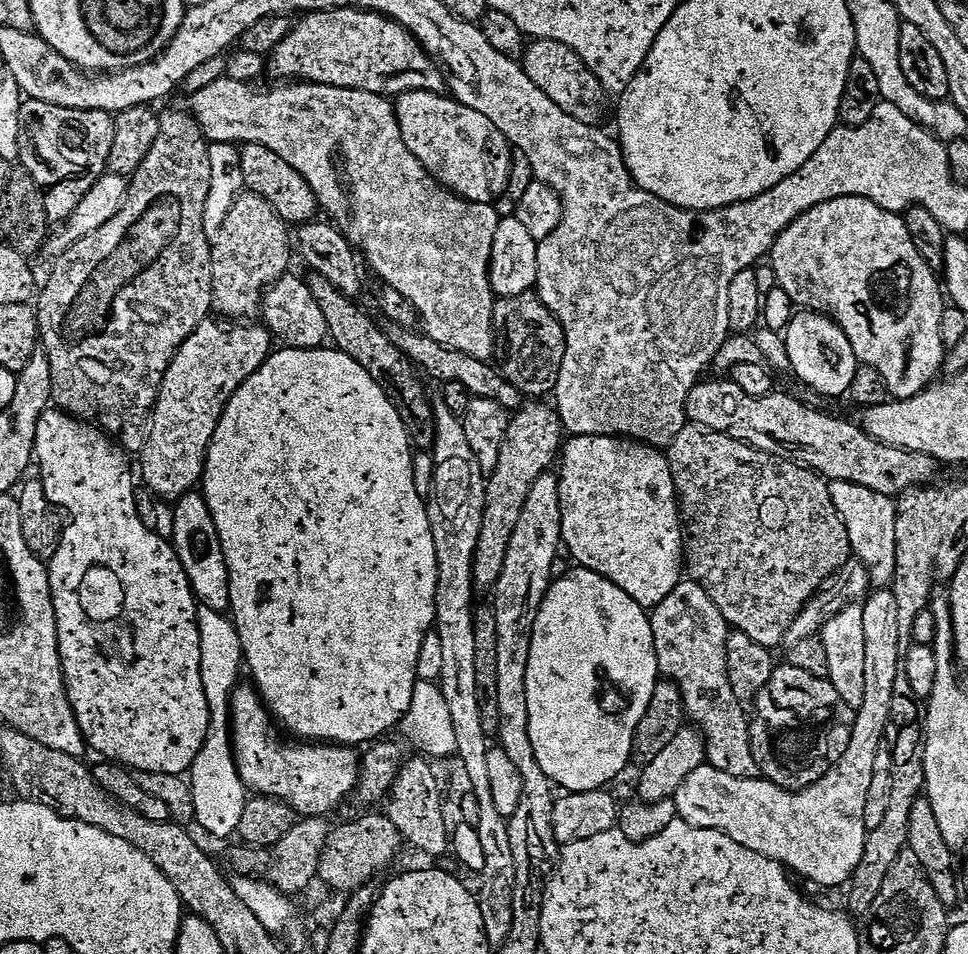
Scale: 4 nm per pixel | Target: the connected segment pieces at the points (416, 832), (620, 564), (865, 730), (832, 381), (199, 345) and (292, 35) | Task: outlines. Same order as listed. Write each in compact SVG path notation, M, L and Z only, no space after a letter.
M409 757L400 772L396 775L395 782L386 800L387 808L384 808L385 815L388 815L403 841L413 844L420 852L428 856L440 856L449 851L450 837L446 832L446 825L443 820L442 803L444 794L442 784L430 766L432 765L425 757Z
M574 436L563 445L558 475L560 477L560 505L562 506L562 544L566 552L576 559L575 563L579 567L589 568L591 572L597 572L602 578L614 582L614 586L626 590L626 594L630 594L630 598L634 598L634 602L641 604L644 609L651 610L658 607L680 585L682 565L685 563L682 521L667 455L655 447L618 436Z
M876 590L873 593L862 604L862 627L866 630L866 695L862 698L862 706L855 709L856 721L850 734L850 746L846 746L846 754L842 754L838 763L818 783L798 792L789 792L766 779L726 774L705 762L678 786L674 797L677 817L690 826L724 832L734 838L738 846L746 846L746 850L754 850L754 854L776 860L795 875L797 872L810 883L821 884L824 888L847 885L854 870L858 870L858 862L862 862L862 850L869 833L866 826L866 798L870 794L870 782L874 782L874 758L878 758L878 746L885 743L884 731L890 728L894 678L898 678L902 670L898 602L894 602L894 594L890 590Z
M801 311L789 322L785 344L792 363L791 371L808 388L824 396L840 396L851 393L858 361L846 334L835 320L818 312Z
M206 319L174 354L162 378L156 406L152 409L148 441L138 456L138 472L144 475L143 487L161 501L181 500L203 481L204 460L208 457L208 447L224 407L272 355L272 333L259 323L252 323L256 322Z
M327 8L324 12L301 15L292 29L278 42L270 54L270 72L284 82L325 84L353 88L385 98L399 98L407 92L438 92L446 88L446 76L439 64L421 48L420 43L398 22L389 16L366 12L363 8Z

